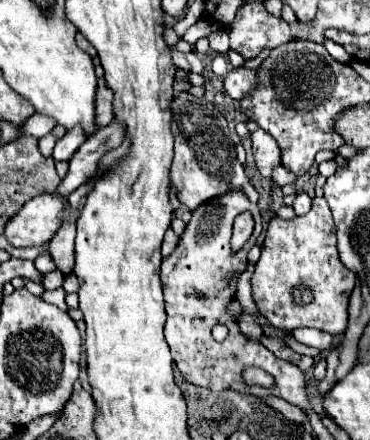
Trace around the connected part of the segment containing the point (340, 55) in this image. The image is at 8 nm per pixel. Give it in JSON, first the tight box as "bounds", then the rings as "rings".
{"bounds":[323,40,351,64],"rings":[[[325,40],[323,46],[327,48],[327,52],[329,52],[337,62],[343,62],[343,64],[349,64],[349,62],[351,62],[351,56],[345,52],[343,46],[339,46],[339,44],[331,42],[331,40]]]}

